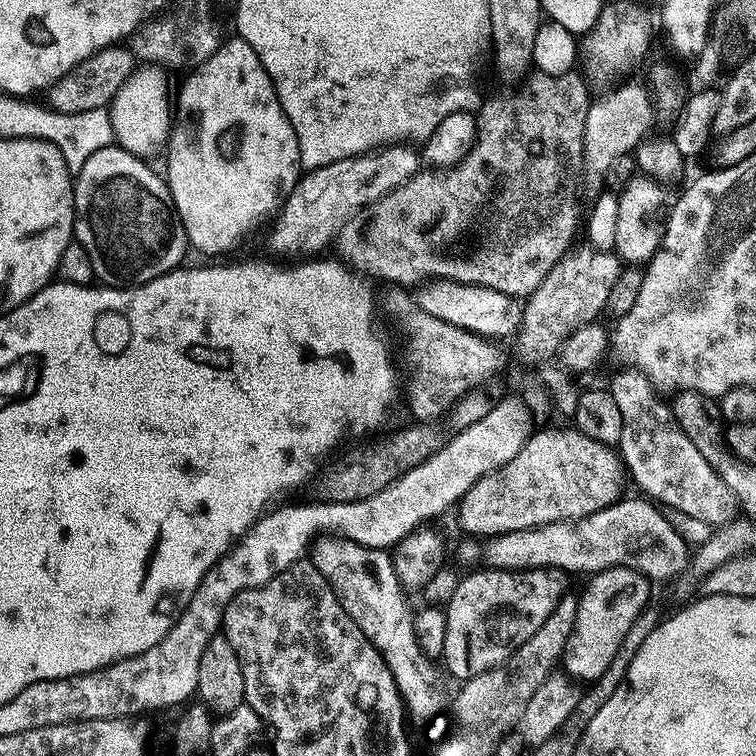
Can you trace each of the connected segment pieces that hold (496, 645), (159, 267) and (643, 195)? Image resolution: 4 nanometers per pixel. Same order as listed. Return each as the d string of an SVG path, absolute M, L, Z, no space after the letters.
M485 567L483 571L461 575L458 590L454 590L444 613L446 646L442 664L460 682L508 663L516 648L546 622L562 595L559 582L552 577L555 575L546 568L511 572Z
M113 146L100 148L90 154L82 170L75 173L72 189L72 211L76 213L74 240L82 245L86 254L90 254L96 280L105 285L145 284L164 272L181 267L183 260L180 259L184 256L184 248L186 249L184 230L176 218L167 179L157 169L156 172L136 153Z
M634 174L618 192L618 223L614 233L612 248L621 261L632 266L640 266L651 260L654 253L660 248L664 231L668 225L668 214L672 211L674 203L673 193L668 193L669 185L653 176Z

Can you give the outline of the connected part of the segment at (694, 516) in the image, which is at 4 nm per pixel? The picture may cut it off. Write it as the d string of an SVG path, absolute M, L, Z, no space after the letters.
M624 366L621 372L613 374L606 388L611 392L618 410L622 410L622 438L618 455L627 475L632 475L644 491L641 493L661 505L684 508L688 520L702 520L709 526L727 521L733 515L732 492L679 428L671 407L656 397L657 385L648 379L648 375Z

